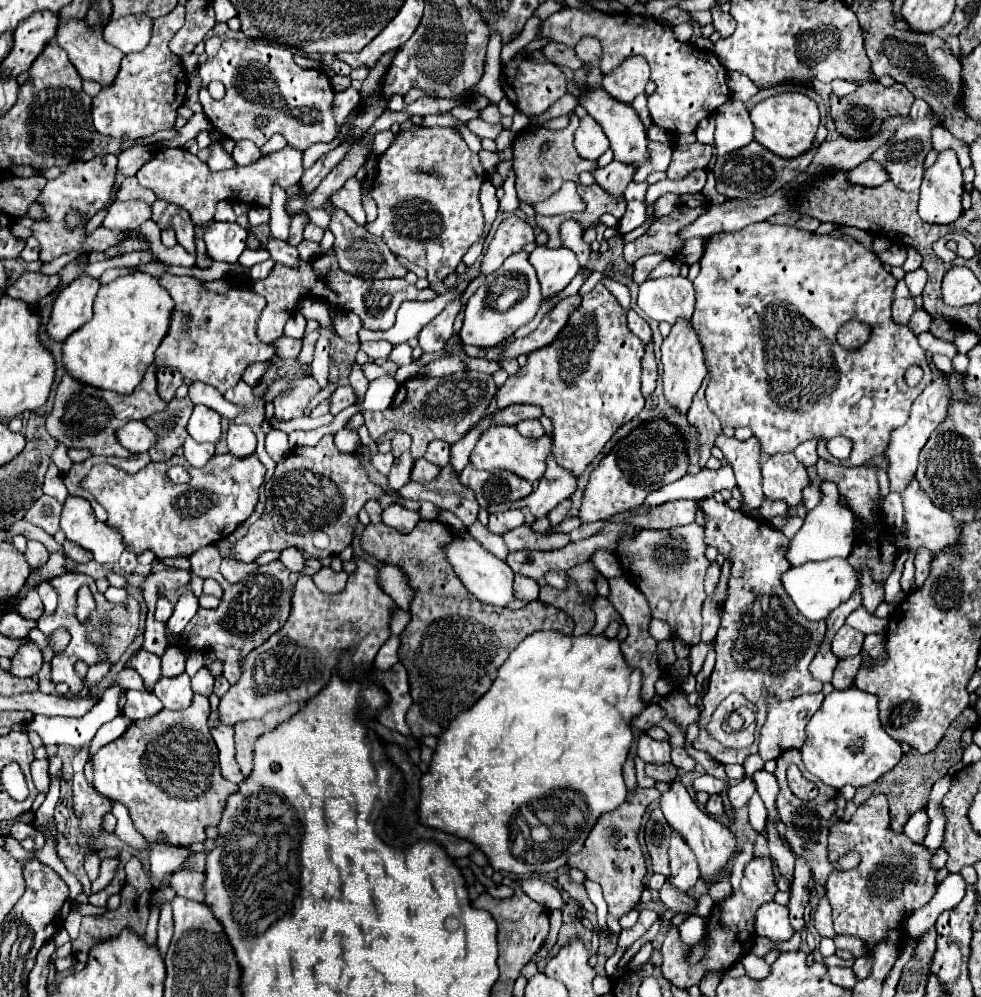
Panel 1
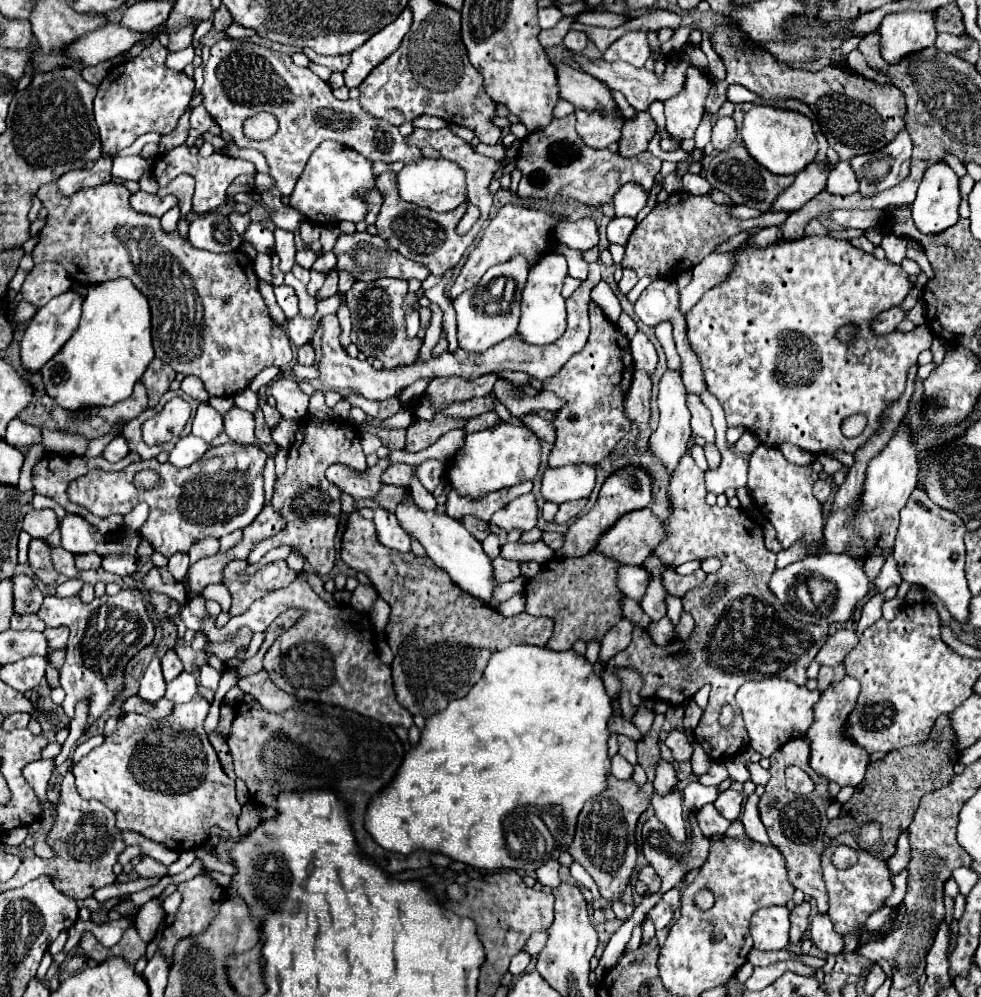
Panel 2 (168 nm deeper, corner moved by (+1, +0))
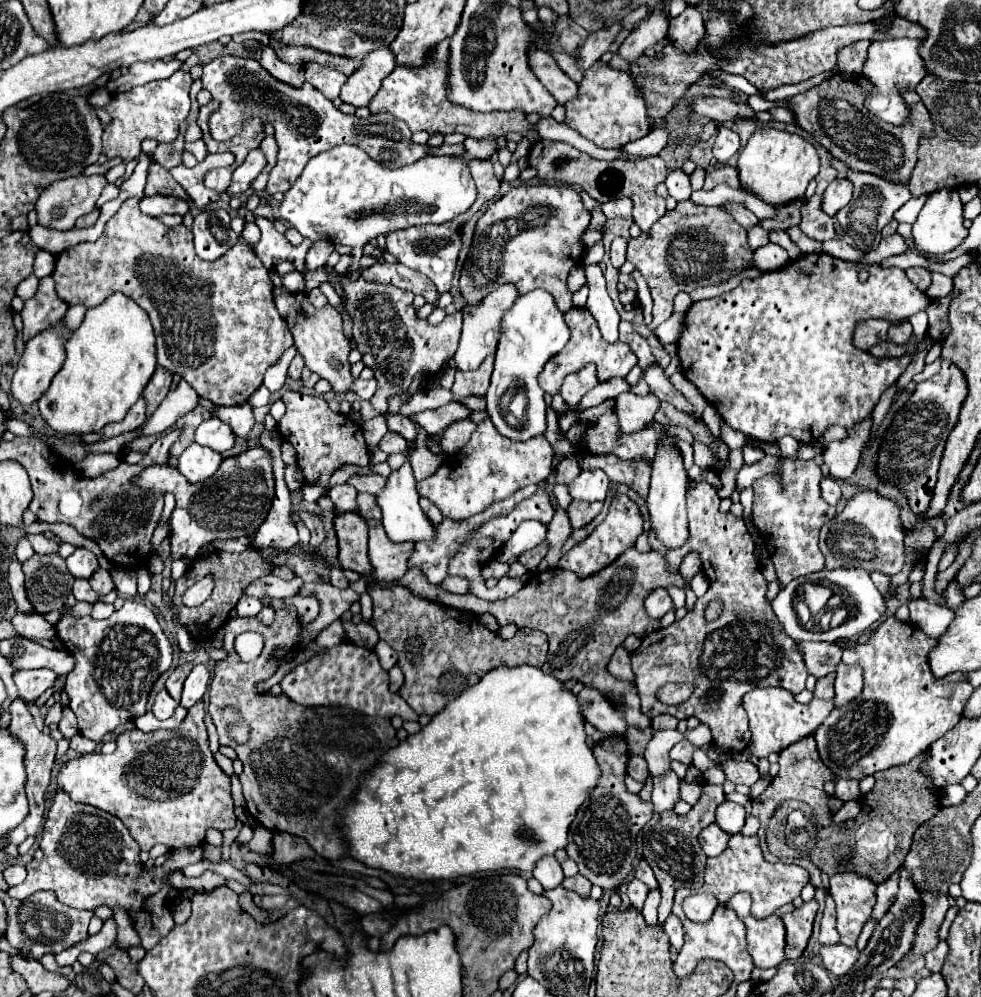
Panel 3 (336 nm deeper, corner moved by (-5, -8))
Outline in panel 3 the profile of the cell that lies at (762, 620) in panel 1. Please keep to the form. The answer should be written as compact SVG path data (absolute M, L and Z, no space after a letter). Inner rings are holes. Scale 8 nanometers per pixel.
M698 482L694 488L690 488L686 500L690 540L686 540L682 548L662 548L658 538L654 538L654 532L648 532L648 542L652 550L666 556L671 573L679 571L687 554L696 552L702 560L702 570L710 580L710 588L702 598L698 598L692 614L686 614L672 626L660 628L642 638L640 648L632 652L636 690L644 714L656 716L668 712L678 720L680 716L696 716L700 722L710 726L714 744L718 748L724 752L742 752L751 740L748 716L742 710L742 696L754 688L766 686L782 686L792 694L798 694L804 690L808 672L802 660L800 644L782 632L782 624L778 624L778 618L774 616L774 610L766 598L768 582L762 574L762 564L754 556L754 540L744 528L744 520L732 514L722 514L718 510L718 492L706 482ZM716 596L722 598L724 612L718 620L706 622L704 606ZM684 682L694 686L694 692L686 702L668 706L658 700L656 692L660 684Z

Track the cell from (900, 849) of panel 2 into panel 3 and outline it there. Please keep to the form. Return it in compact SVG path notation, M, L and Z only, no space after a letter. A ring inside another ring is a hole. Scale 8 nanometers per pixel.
M902 868L898 872L894 872L894 876L890 876L890 880L884 880L882 884L878 884L878 900L876 900L872 918L880 920L890 910L890 904L894 902L894 896L898 894L898 874L900 872L902 872Z

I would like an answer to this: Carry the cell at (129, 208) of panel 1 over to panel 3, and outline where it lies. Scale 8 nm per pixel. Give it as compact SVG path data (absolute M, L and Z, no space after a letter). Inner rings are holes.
M152 196L140 200L140 210L148 216L164 216L164 214L186 214L188 202L174 196Z

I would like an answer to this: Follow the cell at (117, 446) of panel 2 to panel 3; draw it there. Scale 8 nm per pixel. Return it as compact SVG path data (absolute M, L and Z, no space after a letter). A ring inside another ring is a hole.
M90 454L80 462L80 470L84 476L94 478L102 472L108 472L110 468L116 468L118 462L122 462L118 454Z

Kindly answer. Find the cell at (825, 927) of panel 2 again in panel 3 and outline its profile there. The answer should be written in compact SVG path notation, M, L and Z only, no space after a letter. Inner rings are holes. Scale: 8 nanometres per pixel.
M834 944L834 946L822 946L820 948L820 956L824 962L824 968L828 972L832 972L834 976L844 976L854 962L858 960L858 948L850 948L844 944Z

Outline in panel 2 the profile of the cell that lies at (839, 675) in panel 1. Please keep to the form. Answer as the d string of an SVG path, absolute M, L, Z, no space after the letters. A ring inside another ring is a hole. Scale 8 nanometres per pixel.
M822 666L820 672L818 672L818 690L824 692L832 682L836 680L842 680L844 678L844 666Z

